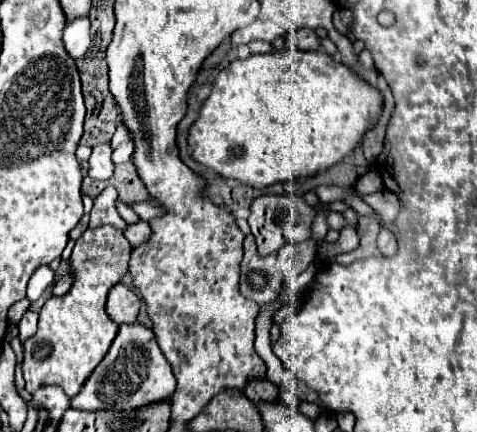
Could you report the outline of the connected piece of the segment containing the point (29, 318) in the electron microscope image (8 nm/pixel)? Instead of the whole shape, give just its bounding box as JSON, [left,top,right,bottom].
[17,312,37,344]

